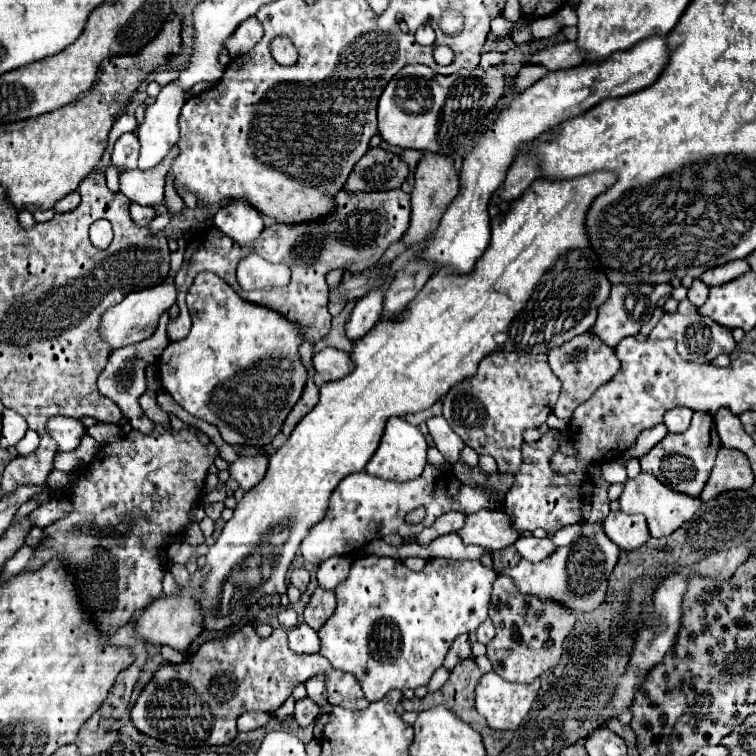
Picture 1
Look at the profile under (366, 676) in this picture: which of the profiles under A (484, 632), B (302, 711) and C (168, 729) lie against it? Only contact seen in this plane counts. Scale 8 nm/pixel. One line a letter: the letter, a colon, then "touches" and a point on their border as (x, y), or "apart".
A: touches (481, 623)
B: apart
C: touches (346, 672)

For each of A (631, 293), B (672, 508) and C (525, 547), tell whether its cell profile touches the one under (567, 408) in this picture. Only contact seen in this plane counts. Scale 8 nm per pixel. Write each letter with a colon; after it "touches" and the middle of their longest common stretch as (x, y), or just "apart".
A: touches (601, 339)
B: apart
C: apart

